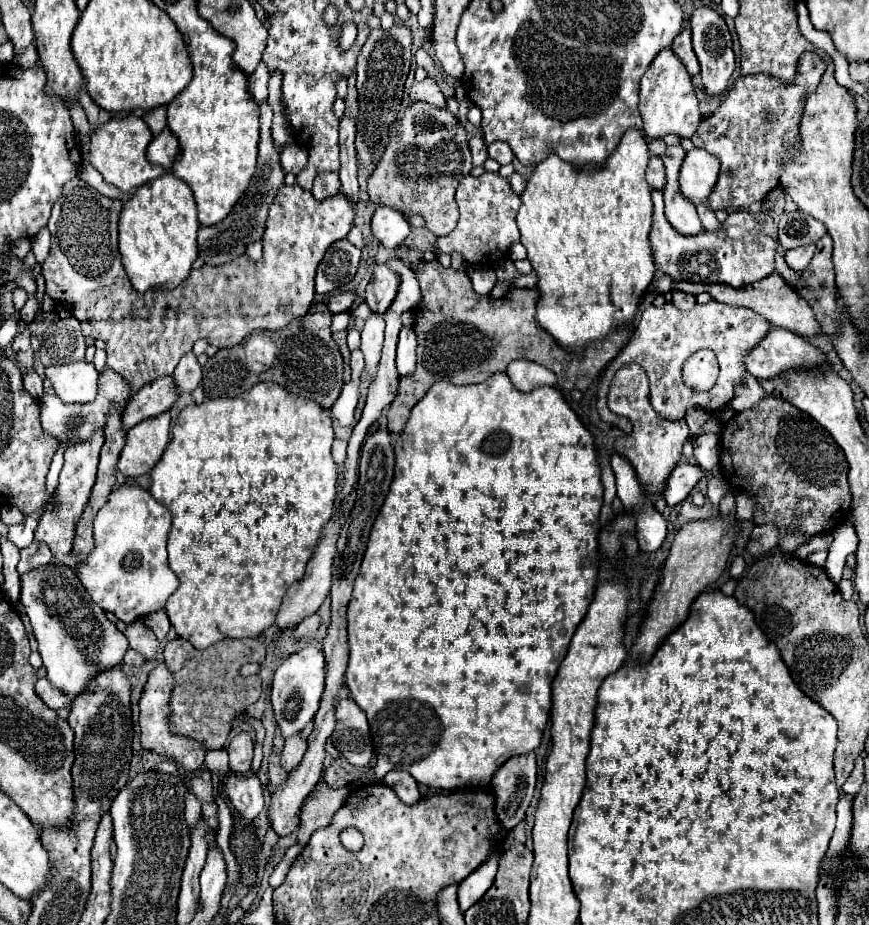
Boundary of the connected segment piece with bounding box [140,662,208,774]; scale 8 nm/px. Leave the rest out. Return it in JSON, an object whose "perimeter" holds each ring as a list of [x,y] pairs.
{"perimeter":[[[158,662],[158,666],[148,676],[148,682],[146,682],[142,698],[140,698],[140,730],[142,730],[140,742],[142,742],[144,750],[150,750],[150,752],[156,752],[164,758],[174,760],[180,768],[184,768],[186,774],[196,774],[202,770],[204,756],[206,756],[208,748],[202,742],[174,734],[170,730],[170,716],[172,716],[170,714],[170,696],[172,696],[172,690],[174,690],[174,674],[168,670],[168,666],[164,662]]]}

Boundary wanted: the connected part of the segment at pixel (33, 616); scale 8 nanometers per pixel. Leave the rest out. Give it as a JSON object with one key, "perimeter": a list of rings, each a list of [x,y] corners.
{"perimeter":[[[50,564],[34,574],[26,574],[26,578],[22,578],[20,602],[24,604],[34,628],[46,678],[66,696],[68,702],[74,702],[74,698],[84,694],[88,682],[92,682],[100,672],[122,664],[128,650],[126,636],[106,618],[106,612],[92,602],[90,594],[86,594],[86,588],[72,570]]]}

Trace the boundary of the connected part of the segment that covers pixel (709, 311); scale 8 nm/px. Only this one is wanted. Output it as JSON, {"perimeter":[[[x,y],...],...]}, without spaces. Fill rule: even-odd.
{"perimeter":[[[710,300],[706,304],[696,304],[692,310],[678,310],[672,302],[666,302],[662,308],[650,306],[642,312],[638,328],[634,330],[628,344],[618,352],[618,356],[604,370],[604,376],[598,384],[598,402],[596,402],[598,414],[604,422],[614,424],[626,434],[632,430],[628,418],[610,412],[606,406],[606,396],[608,396],[608,386],[612,382],[612,376],[616,374],[616,370],[620,370],[630,362],[636,362],[646,370],[650,380],[650,404],[660,418],[682,420],[686,418],[686,410],[696,406],[708,412],[712,410],[718,412],[726,408],[726,404],[730,404],[730,400],[734,398],[734,388],[740,386],[744,382],[744,376],[748,374],[744,366],[746,354],[750,354],[762,342],[762,338],[768,336],[768,332],[770,332],[770,322],[762,314],[756,314],[750,308],[730,306],[716,300]],[[702,348],[714,350],[720,364],[720,378],[708,392],[694,392],[692,388],[686,388],[682,380],[682,366],[694,352]]]}

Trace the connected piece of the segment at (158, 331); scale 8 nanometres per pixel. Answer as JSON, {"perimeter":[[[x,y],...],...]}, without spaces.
{"perimeter":[[[72,178],[70,182],[66,182],[48,222],[52,246],[46,262],[42,264],[42,276],[46,280],[46,294],[58,304],[58,308],[66,308],[82,324],[82,334],[106,342],[106,368],[114,370],[130,384],[130,398],[156,376],[174,374],[180,358],[192,350],[198,338],[208,338],[216,348],[230,348],[240,344],[248,334],[256,330],[280,330],[292,320],[304,316],[314,300],[314,276],[320,260],[334,242],[346,238],[354,220],[354,210],[350,202],[346,202],[346,196],[342,192],[334,198],[328,198],[326,202],[318,202],[312,192],[302,190],[298,184],[282,186],[270,206],[266,232],[262,238],[266,240],[266,250],[258,262],[242,256],[222,266],[202,266],[200,270],[192,270],[186,282],[182,282],[182,286],[178,286],[176,290],[156,288],[140,294],[132,288],[118,252],[120,210],[120,200],[102,196],[80,178]]]}

